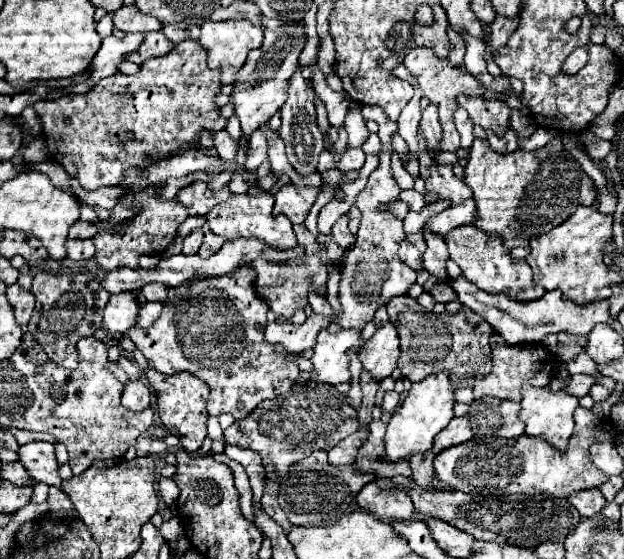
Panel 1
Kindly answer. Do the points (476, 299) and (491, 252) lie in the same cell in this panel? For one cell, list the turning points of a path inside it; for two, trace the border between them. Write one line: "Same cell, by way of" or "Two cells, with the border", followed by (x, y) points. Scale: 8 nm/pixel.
Two cells, with the border (462, 274), (473, 285), (476, 285), (476, 288), (482, 289), (485, 293), (490, 293), (491, 295), (503, 294)

